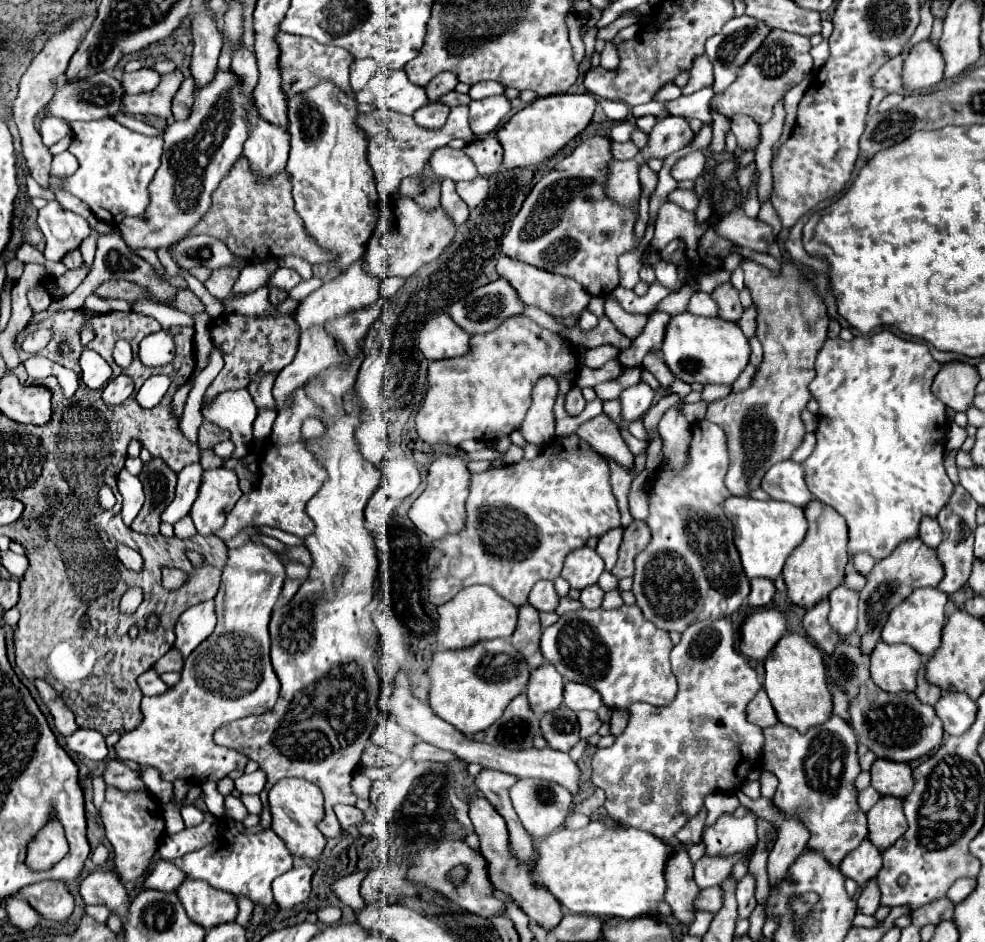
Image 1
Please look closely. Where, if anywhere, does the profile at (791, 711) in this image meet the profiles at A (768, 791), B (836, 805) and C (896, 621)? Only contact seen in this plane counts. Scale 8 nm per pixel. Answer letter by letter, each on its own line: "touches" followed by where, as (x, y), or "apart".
A: apart
B: touches (808, 728)
C: apart

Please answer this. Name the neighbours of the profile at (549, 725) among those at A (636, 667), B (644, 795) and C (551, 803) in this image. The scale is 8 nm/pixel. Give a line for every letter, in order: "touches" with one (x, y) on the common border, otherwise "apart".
A: apart
B: apart
C: apart

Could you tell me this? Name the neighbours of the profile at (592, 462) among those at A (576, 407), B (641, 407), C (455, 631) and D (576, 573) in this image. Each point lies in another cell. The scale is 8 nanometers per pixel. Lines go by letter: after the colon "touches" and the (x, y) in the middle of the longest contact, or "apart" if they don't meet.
A: apart
B: apart
C: touches (481, 584)
D: touches (567, 555)

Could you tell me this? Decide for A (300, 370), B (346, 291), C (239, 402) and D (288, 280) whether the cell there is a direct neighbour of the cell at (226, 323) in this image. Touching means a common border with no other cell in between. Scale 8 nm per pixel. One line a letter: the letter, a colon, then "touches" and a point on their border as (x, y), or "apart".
A: touches (293, 357)
B: touches (296, 323)
C: touches (224, 392)
D: apart

